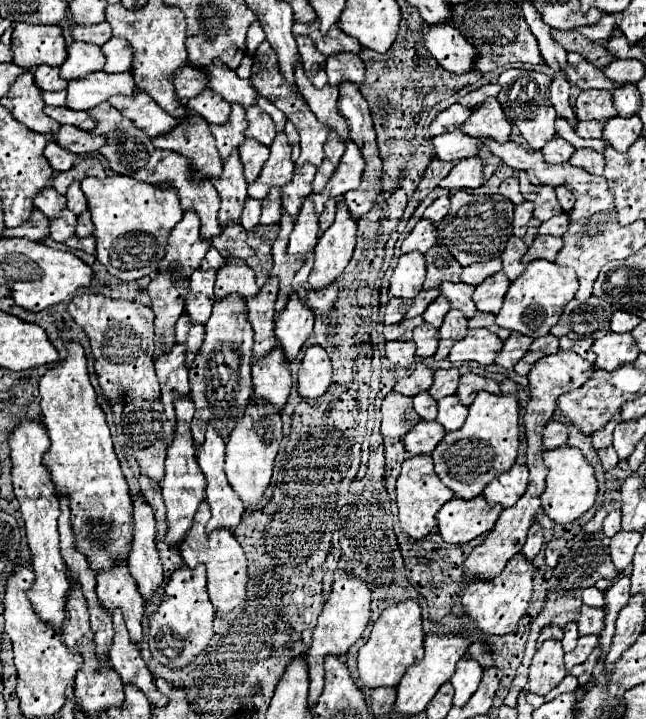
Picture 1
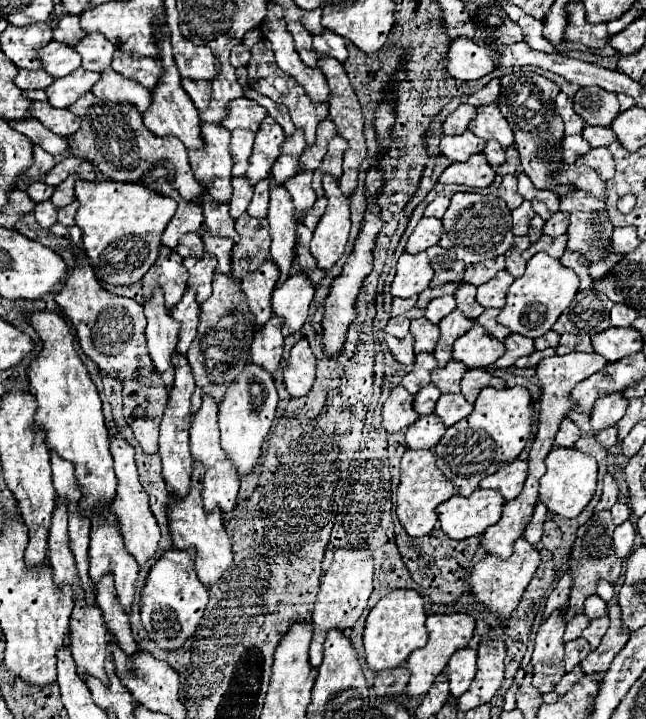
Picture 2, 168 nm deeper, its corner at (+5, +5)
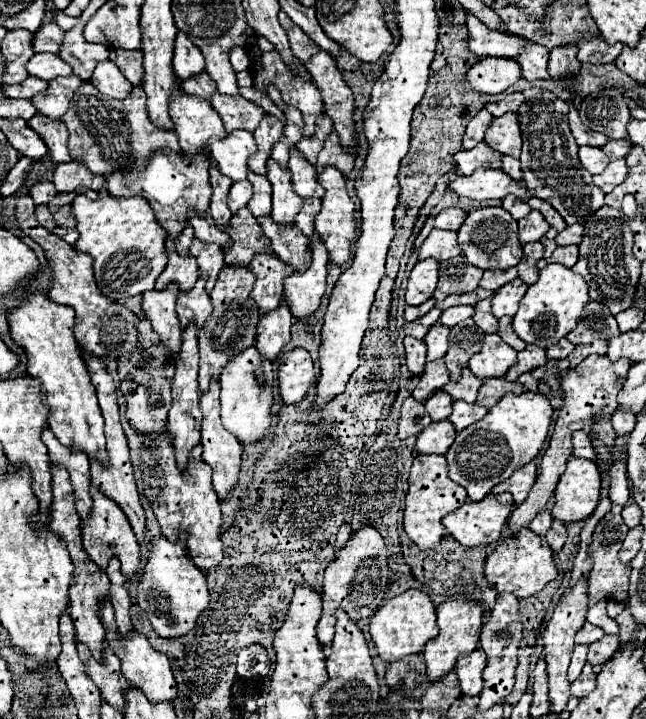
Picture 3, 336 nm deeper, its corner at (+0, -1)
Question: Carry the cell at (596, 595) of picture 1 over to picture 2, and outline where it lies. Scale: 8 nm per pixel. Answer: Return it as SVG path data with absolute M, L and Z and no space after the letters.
M590 595L590 597L584 601L584 607L586 607L584 613L586 613L590 619L600 617L600 615L606 613L606 603L604 603L602 597L598 597L598 595Z

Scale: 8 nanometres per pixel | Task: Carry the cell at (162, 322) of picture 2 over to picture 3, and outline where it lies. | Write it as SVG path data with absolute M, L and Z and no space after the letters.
M169 283L163 291L147 291L143 293L143 311L145 317L151 321L153 329L163 339L163 345L171 349L175 355L181 347L181 325L175 313L175 299L179 287L177 283Z

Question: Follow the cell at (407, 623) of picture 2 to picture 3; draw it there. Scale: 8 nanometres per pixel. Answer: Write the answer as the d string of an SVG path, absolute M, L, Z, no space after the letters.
M407 589L405 593L389 599L369 621L369 633L371 639L379 651L379 657L385 663L403 659L413 653L421 653L425 643L439 635L437 627L437 615L435 615L435 605L431 603L429 595L419 591L419 589Z

